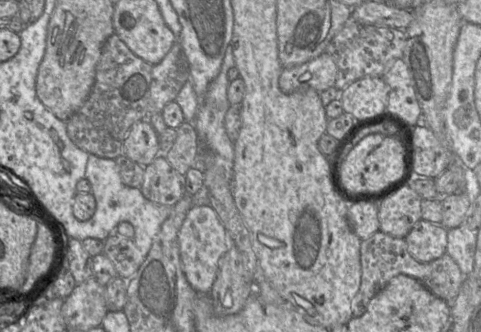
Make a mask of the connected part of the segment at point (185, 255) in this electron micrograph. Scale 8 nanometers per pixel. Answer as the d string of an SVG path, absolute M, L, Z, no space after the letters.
M193 205L181 225L178 242L187 281L198 294L210 294L219 261L229 248L229 235L216 211L210 205Z

